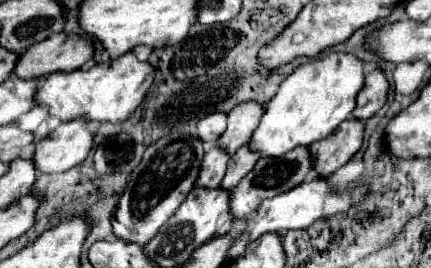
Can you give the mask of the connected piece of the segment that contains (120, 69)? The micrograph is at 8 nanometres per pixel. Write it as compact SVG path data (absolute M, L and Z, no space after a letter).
M130 50L128 54L118 56L118 60L100 62L90 70L74 72L54 72L46 76L44 84L36 92L36 102L50 108L50 116L60 118L62 122L84 118L88 122L124 122L140 106L148 88L154 82L154 66L142 62Z

